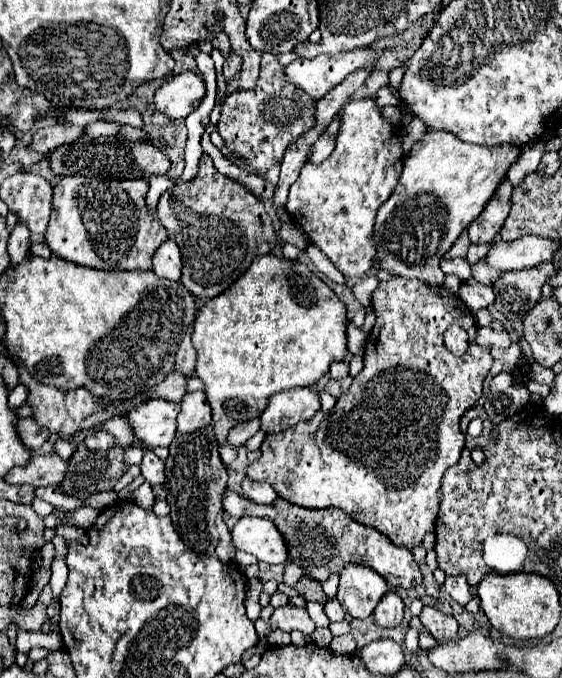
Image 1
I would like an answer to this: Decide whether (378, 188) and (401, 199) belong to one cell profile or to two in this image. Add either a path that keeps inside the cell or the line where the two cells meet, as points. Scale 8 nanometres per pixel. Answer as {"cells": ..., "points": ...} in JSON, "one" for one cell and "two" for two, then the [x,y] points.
{"cells":"two","points":[[377,269],[376,241],[373,237],[376,216],[381,205],[384,205],[385,201],[393,194],[401,178],[406,154]]}

